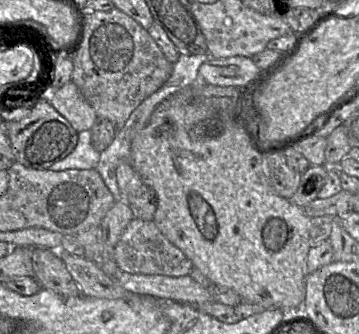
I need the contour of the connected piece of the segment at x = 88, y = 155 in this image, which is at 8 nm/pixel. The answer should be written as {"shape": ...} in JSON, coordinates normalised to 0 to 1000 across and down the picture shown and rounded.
{"shape":[[[253,389],[217,395],[217,422],[206,449],[178,476],[145,491],[142,512],[187,506],[265,506],[279,476],[279,455],[262,446],[253,428]]]}

